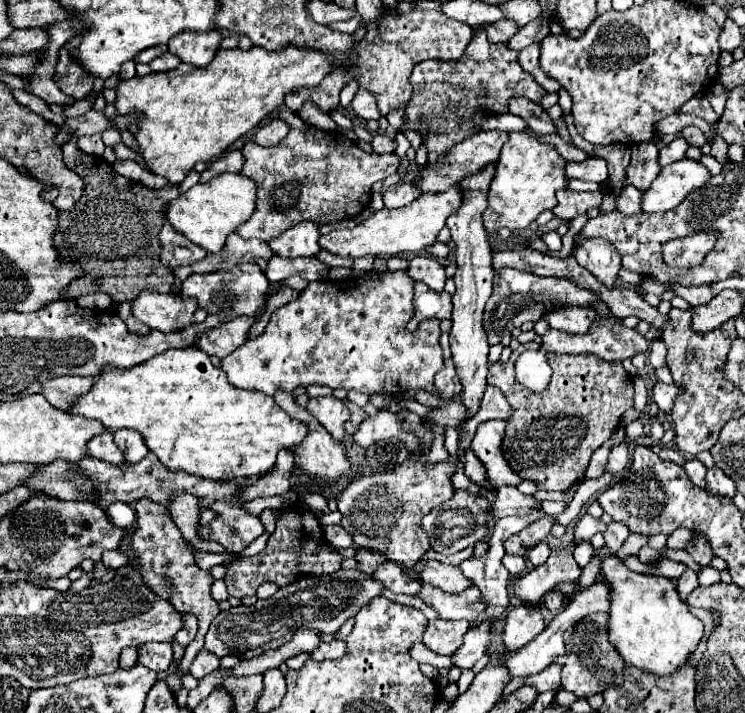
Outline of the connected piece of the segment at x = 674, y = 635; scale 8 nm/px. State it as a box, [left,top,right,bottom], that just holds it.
[601,555,703,675]

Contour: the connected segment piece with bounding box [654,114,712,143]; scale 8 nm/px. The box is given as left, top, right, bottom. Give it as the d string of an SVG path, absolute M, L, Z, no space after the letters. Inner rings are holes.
M692 114L669 115L656 123L654 125L654 129L658 129L659 134L674 134L691 125L701 129L705 133L708 142L712 142L712 128L709 123L706 120Z

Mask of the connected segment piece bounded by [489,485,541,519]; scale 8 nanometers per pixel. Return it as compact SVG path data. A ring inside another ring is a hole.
M505 485L497 491L497 497L495 501L491 503L491 509L489 513L495 517L495 519L501 519L501 517L509 517L509 515L517 515L517 513L529 513L531 507L539 507L541 503L535 501L531 495L523 495L517 491L517 487L511 487L511 485Z

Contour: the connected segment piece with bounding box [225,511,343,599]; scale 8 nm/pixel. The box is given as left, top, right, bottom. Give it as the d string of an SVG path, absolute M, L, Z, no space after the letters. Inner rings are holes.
M287 511L277 519L277 529L271 535L271 539L267 541L265 551L255 557L235 559L229 565L225 583L227 583L229 595L241 599L245 595L255 595L257 587L265 581L271 581L271 583L277 583L279 587L283 587L283 585L291 585L293 581L297 581L305 575L311 575L311 573L315 573L315 575L335 573L337 569L341 569L341 561L343 561L343 557L339 553L327 549L327 543L323 539L323 531L321 531L321 523L313 513Z

